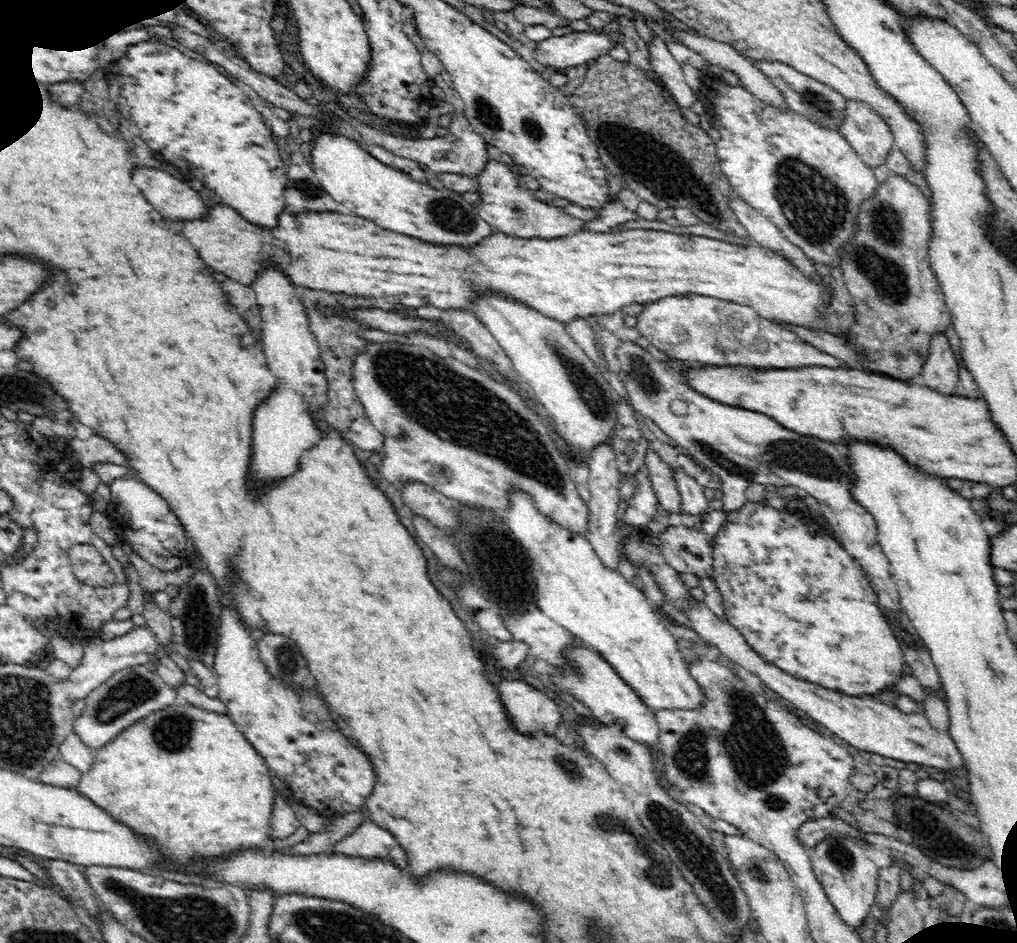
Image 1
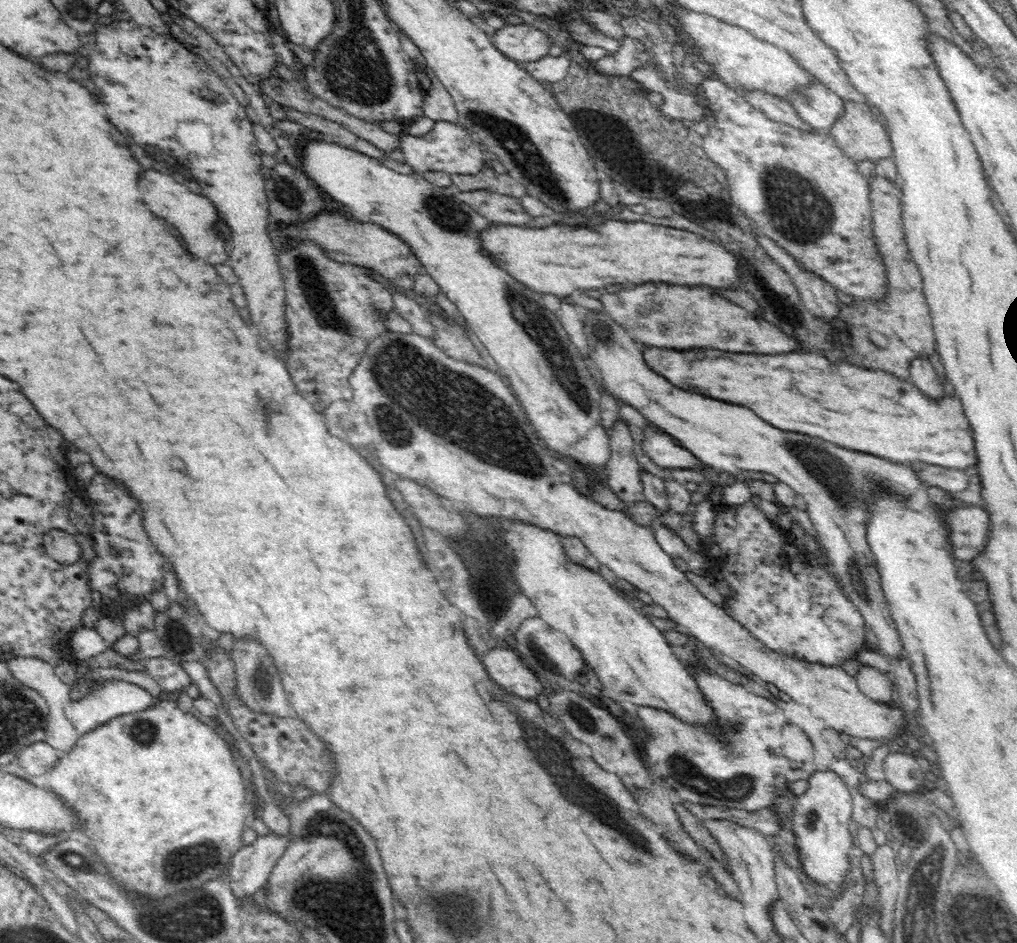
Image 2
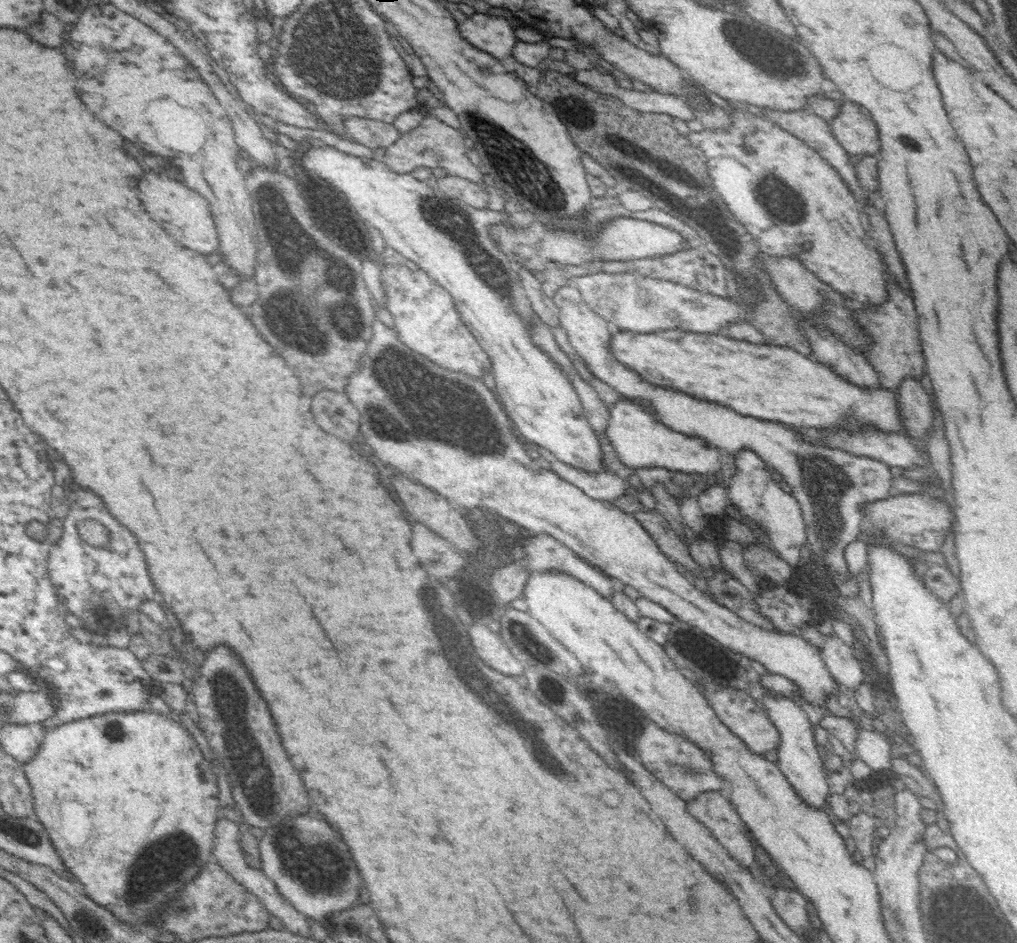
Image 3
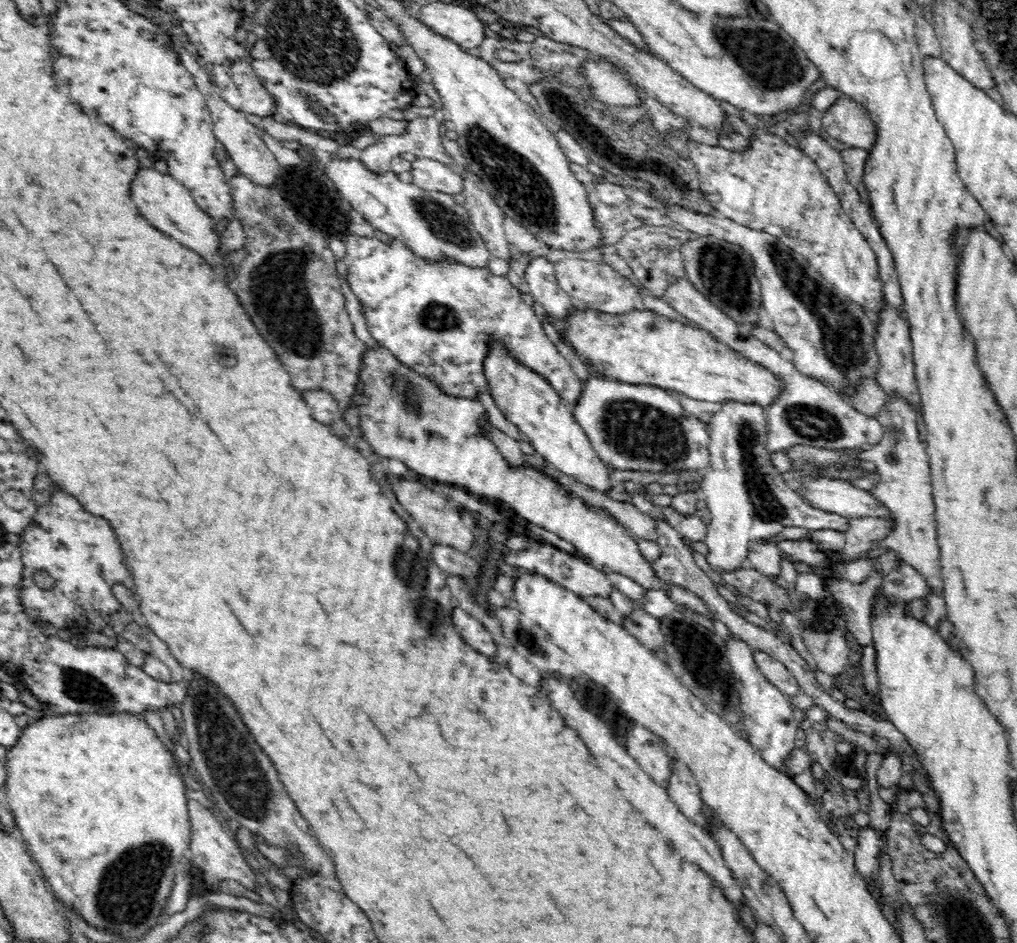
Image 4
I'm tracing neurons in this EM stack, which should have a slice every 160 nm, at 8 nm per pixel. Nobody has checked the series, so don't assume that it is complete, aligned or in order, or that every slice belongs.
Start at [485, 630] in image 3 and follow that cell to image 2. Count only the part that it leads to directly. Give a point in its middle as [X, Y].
[509, 670]

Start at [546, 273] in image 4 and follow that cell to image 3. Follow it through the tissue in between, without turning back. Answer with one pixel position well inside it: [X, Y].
[834, 487]

